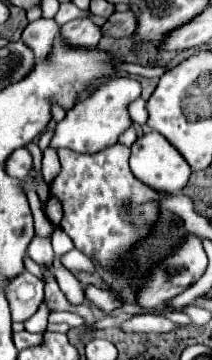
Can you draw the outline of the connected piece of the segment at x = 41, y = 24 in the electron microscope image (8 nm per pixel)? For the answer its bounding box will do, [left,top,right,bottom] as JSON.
[21,19,59,61]

